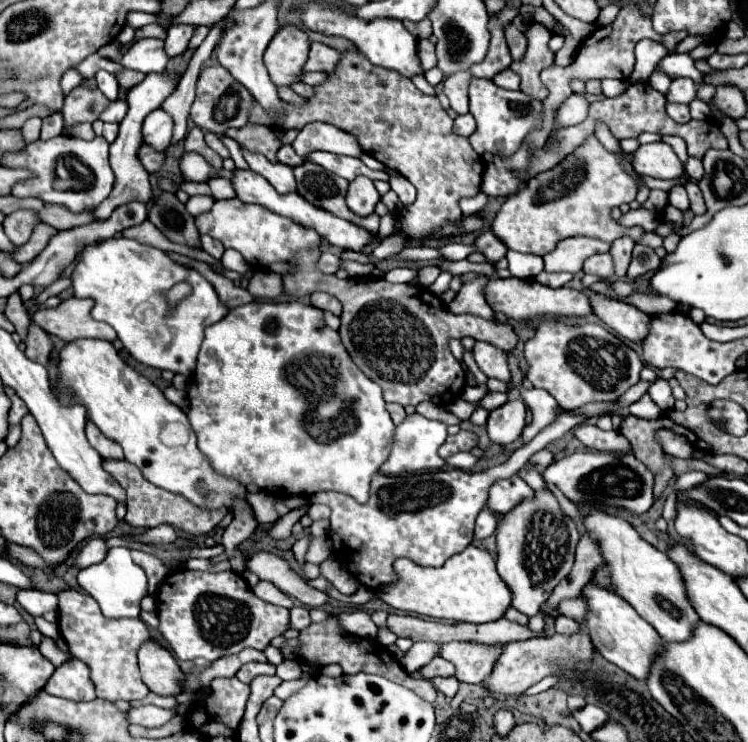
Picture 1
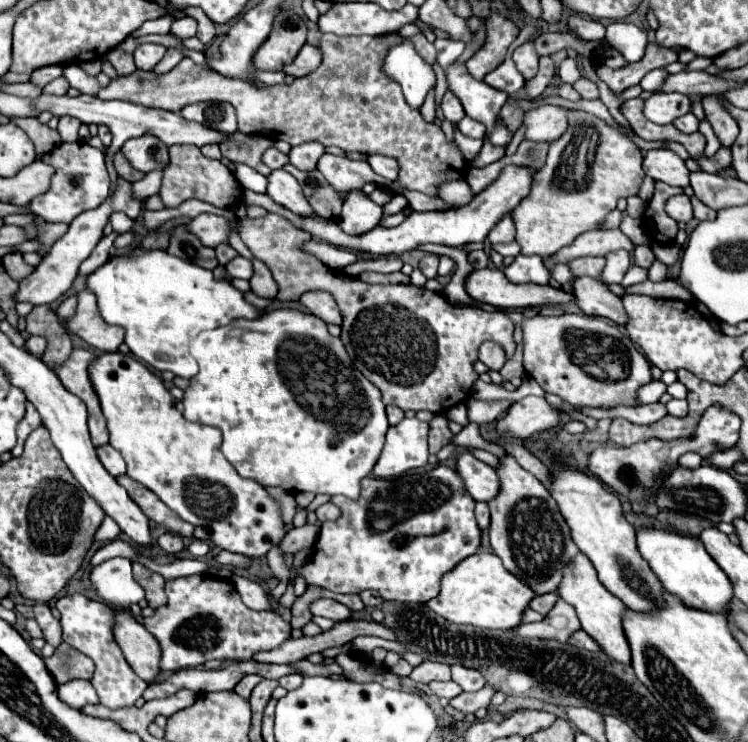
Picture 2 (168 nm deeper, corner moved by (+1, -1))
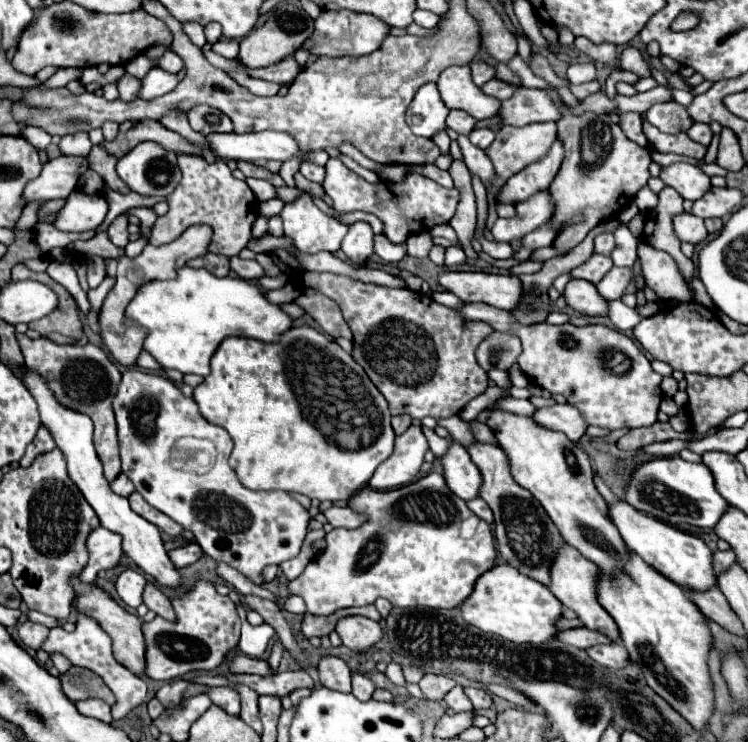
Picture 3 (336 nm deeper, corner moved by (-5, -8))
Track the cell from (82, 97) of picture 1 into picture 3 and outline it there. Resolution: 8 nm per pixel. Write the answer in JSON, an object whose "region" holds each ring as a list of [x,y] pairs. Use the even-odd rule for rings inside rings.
{"region":[[[88,132],[66,134],[60,140],[60,152],[66,156],[88,156],[90,148],[92,148],[92,142],[88,138]]]}

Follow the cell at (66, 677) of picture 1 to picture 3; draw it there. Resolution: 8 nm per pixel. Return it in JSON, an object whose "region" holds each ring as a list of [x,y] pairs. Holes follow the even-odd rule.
{"region":[[[86,698],[86,700],[78,700],[76,702],[76,708],[80,714],[84,716],[90,716],[90,718],[96,718],[96,720],[102,720],[106,724],[112,722],[112,716],[110,716],[110,706],[100,700],[100,698]]]}

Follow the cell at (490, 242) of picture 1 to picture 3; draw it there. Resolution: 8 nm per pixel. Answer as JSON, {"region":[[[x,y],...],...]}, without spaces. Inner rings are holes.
{"region":[[[538,192],[536,196],[520,202],[516,206],[516,216],[498,218],[492,226],[492,236],[496,242],[512,242],[524,238],[528,232],[536,230],[550,218],[550,196],[548,192]]]}

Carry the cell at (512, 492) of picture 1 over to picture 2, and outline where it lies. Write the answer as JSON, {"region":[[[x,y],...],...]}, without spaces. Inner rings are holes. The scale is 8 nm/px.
{"region":[[[468,451],[458,455],[456,473],[460,475],[466,491],[472,495],[474,501],[490,501],[500,489],[496,471],[490,465],[478,461]]]}

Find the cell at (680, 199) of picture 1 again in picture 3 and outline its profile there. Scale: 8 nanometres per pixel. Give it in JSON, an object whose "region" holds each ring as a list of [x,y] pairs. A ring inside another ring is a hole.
{"region":[[[692,212],[676,214],[674,216],[674,230],[682,242],[690,242],[690,244],[698,244],[708,236],[708,232],[704,228],[704,220],[694,216]]]}

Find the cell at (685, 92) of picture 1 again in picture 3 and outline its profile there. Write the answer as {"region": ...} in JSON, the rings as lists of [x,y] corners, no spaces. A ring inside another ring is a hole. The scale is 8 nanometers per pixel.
{"region":[[[674,100],[664,102],[664,104],[654,104],[646,112],[646,118],[648,118],[648,122],[652,126],[656,126],[658,130],[668,132],[668,134],[684,132],[692,124],[692,118],[690,118],[686,106],[682,106],[682,104],[674,102]]]}

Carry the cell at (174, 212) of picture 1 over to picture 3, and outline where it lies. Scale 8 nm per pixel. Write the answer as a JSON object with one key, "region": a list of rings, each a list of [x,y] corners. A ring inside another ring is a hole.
{"region":[[[208,252],[206,256],[202,258],[194,258],[194,260],[188,260],[186,266],[194,266],[194,268],[206,268],[208,272],[216,274],[216,276],[228,276],[230,272],[230,266],[228,266],[228,258],[226,256],[220,256],[220,254],[214,254],[214,252]]]}

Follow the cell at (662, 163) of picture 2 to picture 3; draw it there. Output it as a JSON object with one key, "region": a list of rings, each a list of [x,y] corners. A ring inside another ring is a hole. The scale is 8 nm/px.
{"region":[[[686,162],[664,166],[660,170],[660,180],[666,186],[674,186],[676,192],[680,192],[680,196],[688,200],[698,200],[710,188],[710,178],[700,168]]]}

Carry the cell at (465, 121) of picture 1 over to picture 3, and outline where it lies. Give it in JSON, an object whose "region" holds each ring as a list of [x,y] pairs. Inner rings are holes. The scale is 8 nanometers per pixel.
{"region":[[[478,128],[478,130],[472,130],[472,132],[470,132],[470,142],[472,142],[474,146],[486,150],[486,148],[492,144],[494,136],[496,136],[496,134],[494,134],[490,128]]]}

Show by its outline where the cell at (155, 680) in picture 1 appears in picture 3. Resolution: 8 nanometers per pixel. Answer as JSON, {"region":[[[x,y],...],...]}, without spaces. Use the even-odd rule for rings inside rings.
{"region":[[[76,578],[74,590],[76,590],[76,600],[74,600],[76,608],[86,616],[90,614],[90,618],[94,618],[94,620],[98,620],[98,624],[102,624],[106,634],[112,638],[112,650],[114,650],[114,656],[118,658],[118,662],[122,662],[130,672],[142,676],[146,670],[146,640],[142,634],[142,620],[136,614],[126,612],[116,600],[112,600],[110,594],[106,594],[96,584],[84,586]]]}

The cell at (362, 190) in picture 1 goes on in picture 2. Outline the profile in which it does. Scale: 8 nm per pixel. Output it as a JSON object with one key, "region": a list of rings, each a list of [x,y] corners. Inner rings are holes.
{"region":[[[350,191],[342,205],[338,225],[348,235],[364,235],[372,231],[380,219],[382,219],[380,205],[370,201],[362,191]]]}

